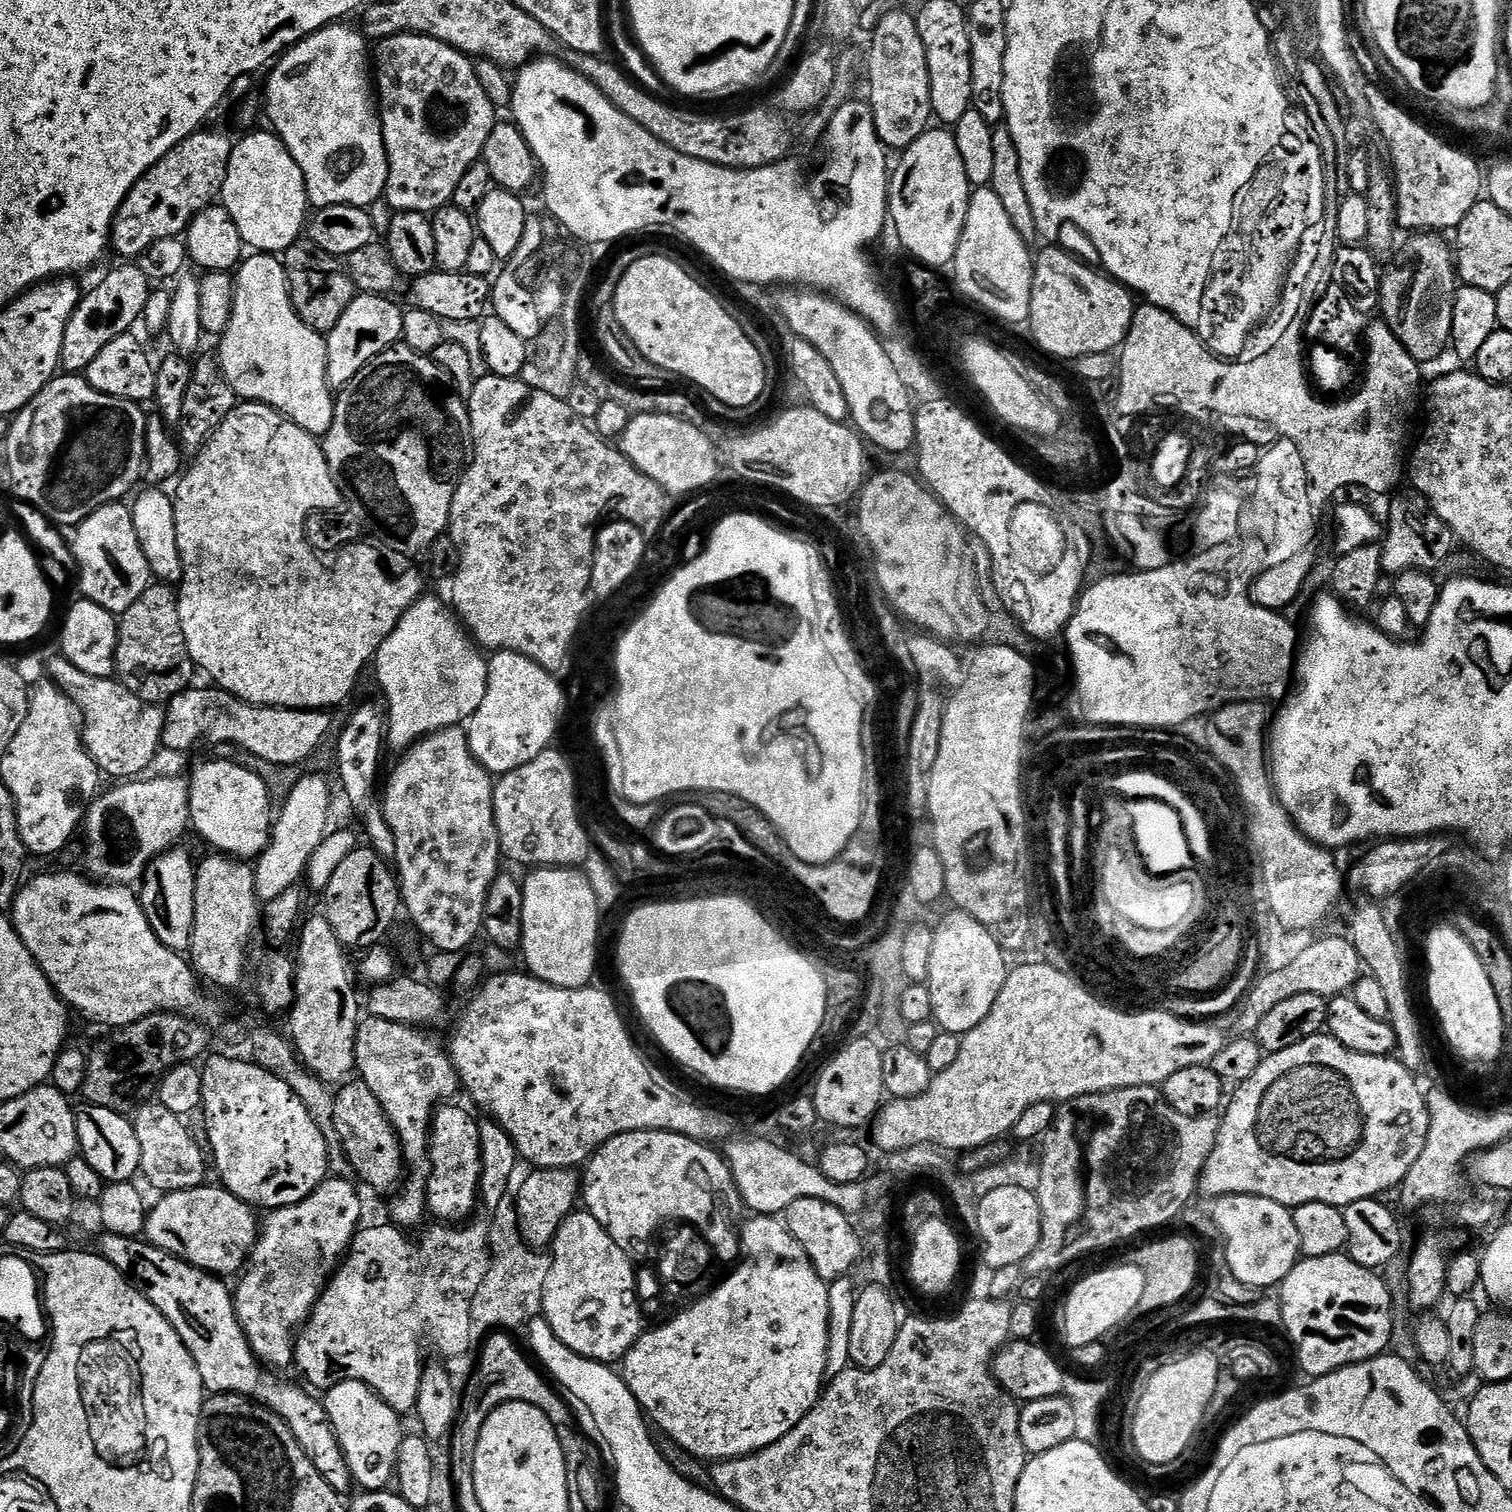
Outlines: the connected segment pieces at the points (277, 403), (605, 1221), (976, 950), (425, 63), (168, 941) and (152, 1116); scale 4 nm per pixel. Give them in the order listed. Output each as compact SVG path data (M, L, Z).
M272 254L250 256L234 272L230 322L218 340L220 368L241 401L266 404L302 426L302 430L322 438L330 430L330 422L334 422L336 405L333 389L328 387L328 341L295 312L283 263Z
M631 1132L618 1134L610 1138L587 1161L582 1172L583 1207L614 1238L614 1242L632 1257L635 1252L644 1248L652 1224L660 1224L664 1216L684 1216L684 1220L696 1220L704 1228L704 1236L716 1244L720 1256L728 1256L735 1261L740 1256L740 1229L742 1224L742 1201L740 1191L728 1169L728 1161L717 1151L699 1140L691 1140L677 1132Z
M957 910L935 925L927 985L932 1019L943 1031L969 1032L990 1014L1010 971L1004 959L1006 953L990 930L964 912Z
M403 32L397 36L391 36L379 41L374 48L374 84L378 89L378 111L380 114L380 125L384 135L384 145L388 155L388 184L384 188L384 196L389 206L396 212L422 212L434 214L439 208L445 207L451 201L454 190L458 190L458 182L462 182L462 174L470 170L472 164L477 163L484 155L486 138L490 138L490 130L498 123L498 108L486 96L482 90L481 83L475 73L474 63L464 53L456 48L446 46L446 42L438 42L438 38L419 36L413 32Z
M180 846L173 847L150 862L139 885L138 895L154 934L158 934L160 941L170 950L184 954L192 947L196 864L182 849Z
M149 1102L136 1109L131 1121L134 1134L138 1134L140 1172L157 1188L157 1193L190 1190L205 1183L204 1175L207 1174L208 1168L210 1172L205 1149L202 1144L200 1149L199 1142L188 1133L188 1128L184 1125L187 1123L178 1114L174 1114L174 1110L166 1110L166 1106L158 1102Z

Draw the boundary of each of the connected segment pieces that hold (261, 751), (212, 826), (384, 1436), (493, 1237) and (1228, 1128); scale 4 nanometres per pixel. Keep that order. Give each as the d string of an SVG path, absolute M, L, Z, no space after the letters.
M189 686L185 692L180 692L175 698L169 700L166 705L164 714L164 729L162 730L161 745L165 749L169 748L172 752L188 752L200 739L209 740L212 744L237 744L244 752L249 752L249 757L265 760L271 764L294 764L297 766L303 765L303 760L308 760L320 748L320 743L328 736L328 731L332 728L333 713L328 710L318 708L267 708L266 706L258 706L257 704L247 704L245 700L239 700L234 694L223 692L221 688L215 686L207 686L208 688L196 688L197 686Z
M208 760L200 764L192 772L192 781L187 781L190 790L190 802L186 806L191 827L208 844L213 844L215 851L227 854L233 858L256 858L268 846L268 837L274 823L273 817L268 817L270 797L262 778L252 772L251 767L231 764L228 760Z
M347 1380L323 1393L322 1403L328 1423L332 1425L336 1438L344 1452L345 1462L353 1481L360 1488L379 1492L393 1483L398 1458L401 1413L396 1412L386 1401L377 1396L362 1382Z
M517 1157L513 1172L509 1177L506 1194L498 1202L498 1206L491 1211L488 1226L488 1247L493 1261L490 1265L490 1274L484 1279L486 1295L483 1297L488 1307L481 1314L479 1311L479 1314L472 1319L473 1329L477 1333L484 1331L487 1333L489 1329L494 1330L500 1327L509 1329L520 1325L523 1327L528 1321L539 1317L543 1311L541 1306L542 1290L552 1265L551 1255L546 1252L540 1253L537 1249L527 1246L516 1225L516 1196L526 1182L526 1178L533 1171L532 1165L527 1160Z
M1321 1034L1314 1038L1306 1038L1306 1042L1298 1042L1298 1046L1290 1046L1290 1050L1278 1050L1265 1055L1261 1059L1258 1070L1246 1078L1246 1082L1235 1085L1233 1094L1227 1101L1220 1120L1220 1134L1210 1158L1200 1175L1201 1193L1219 1198L1234 1194L1250 1194L1258 1198L1270 1198L1270 1202L1278 1202L1287 1208L1297 1208L1306 1202L1326 1202L1335 1208L1347 1208L1354 1202L1383 1197L1392 1187L1403 1185L1406 1174L1414 1162L1418 1162L1418 1154L1422 1154L1422 1146L1426 1146L1426 1134L1430 1130L1430 1114L1425 1093L1420 1093L1416 1085L1417 1077L1392 1056L1371 1056L1352 1052L1342 1042L1338 1042L1330 1034Z

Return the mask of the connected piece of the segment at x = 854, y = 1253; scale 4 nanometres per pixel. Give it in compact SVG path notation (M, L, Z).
M798 1198L786 1213L786 1223L790 1234L806 1250L816 1273L825 1282L847 1276L859 1260L862 1260L862 1236L852 1225L853 1221L830 1202L818 1202L818 1198Z

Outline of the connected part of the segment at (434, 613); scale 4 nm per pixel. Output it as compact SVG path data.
M431 594L415 600L374 657L376 680L388 699L386 744L396 754L431 732L463 725L482 706L482 698L486 698L485 653L474 643L455 611L445 601L444 604Z

